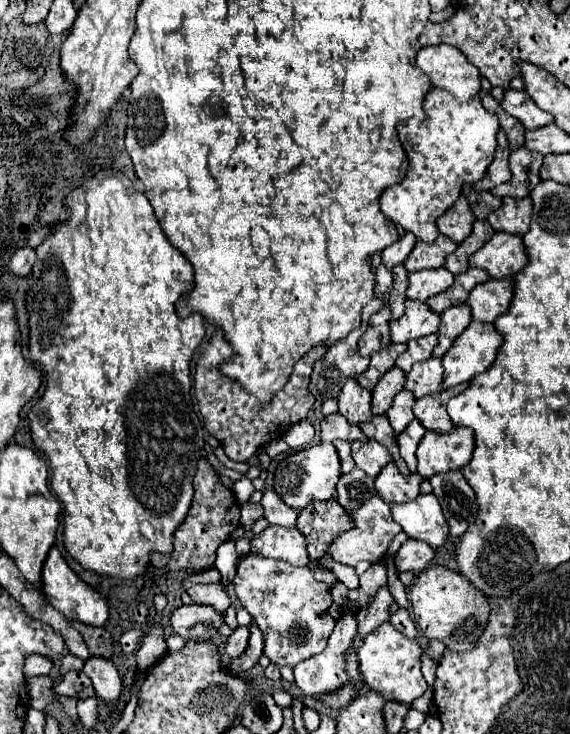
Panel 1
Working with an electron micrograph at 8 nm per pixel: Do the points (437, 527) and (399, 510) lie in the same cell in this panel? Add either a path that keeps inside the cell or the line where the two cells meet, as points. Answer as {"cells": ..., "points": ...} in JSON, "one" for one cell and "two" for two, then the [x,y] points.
{"cells":"one","points":[[418,525]]}

